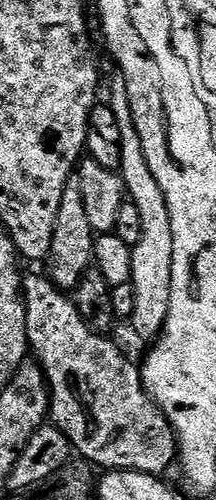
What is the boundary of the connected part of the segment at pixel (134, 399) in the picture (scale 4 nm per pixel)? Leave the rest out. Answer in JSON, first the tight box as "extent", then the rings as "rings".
{"extent":[23,274,177,476],"rings":[[[46,274],[23,275],[23,304],[27,345],[30,354],[42,367],[43,375],[47,378],[47,390],[51,393],[49,419],[53,426],[61,429],[72,448],[96,468],[166,476],[166,471],[177,463],[175,431],[143,387],[140,368],[136,364],[134,367],[123,356],[122,349],[110,343],[112,340],[108,336],[91,331],[81,313],[77,313],[74,298],[60,291]]]}

